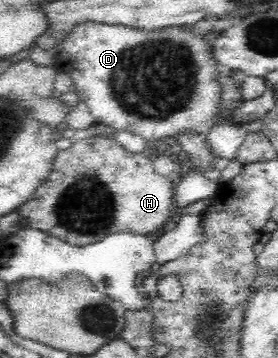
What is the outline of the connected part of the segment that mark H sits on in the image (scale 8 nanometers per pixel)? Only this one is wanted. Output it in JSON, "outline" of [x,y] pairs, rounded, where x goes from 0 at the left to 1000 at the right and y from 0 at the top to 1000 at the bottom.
{"outline":[[[349,377],[270,397],[205,430],[191,480],[176,486],[101,570],[72,575],[68,620],[79,637],[133,640],[216,665],[241,682],[324,684],[424,648],[565,659],[626,592],[622,531],[629,497],[579,489],[550,458],[550,439],[482,427],[435,408],[421,388]]]}

